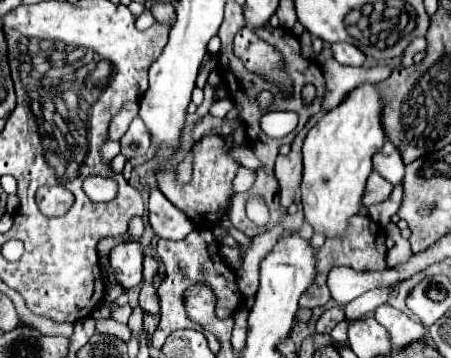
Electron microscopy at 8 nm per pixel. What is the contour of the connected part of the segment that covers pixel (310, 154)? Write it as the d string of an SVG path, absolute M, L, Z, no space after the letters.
M373 83L355 87L349 97L331 109L305 137L301 205L313 233L343 237L349 217L361 209L365 181L373 171L371 157L387 141L381 127L381 97Z

